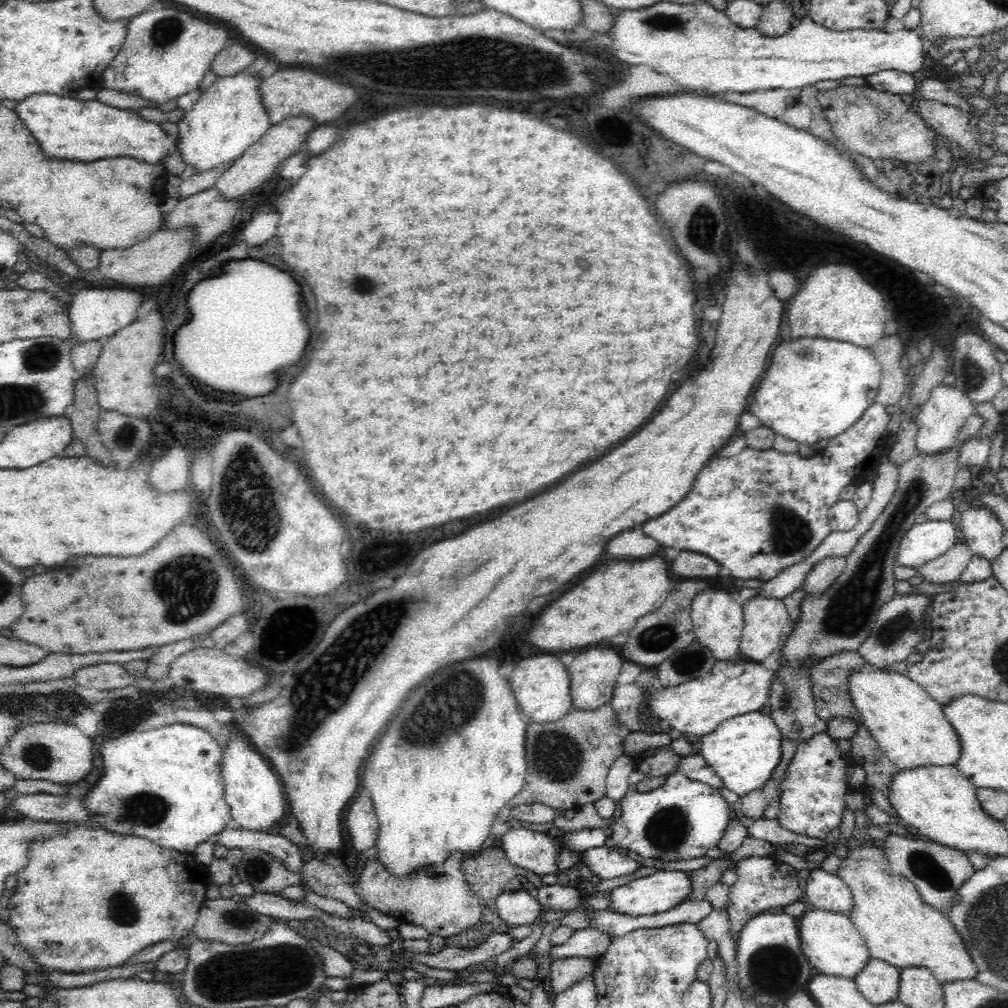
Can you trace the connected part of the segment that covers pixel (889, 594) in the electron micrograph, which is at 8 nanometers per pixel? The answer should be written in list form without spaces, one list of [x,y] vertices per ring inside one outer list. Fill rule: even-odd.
[[[975,412],[960,428],[958,444],[942,454],[924,456],[915,454],[900,466],[897,489],[880,511],[870,528],[856,541],[852,552],[847,556],[844,572],[832,582],[832,586],[818,595],[806,594],[800,604],[800,616],[791,623],[782,641],[779,668],[773,672],[768,692],[769,717],[780,733],[781,755],[771,777],[755,791],[749,792],[738,801],[740,809],[750,818],[762,817],[766,806],[779,795],[779,786],[797,748],[812,736],[824,732],[825,721],[816,712],[815,695],[810,678],[812,664],[820,662],[832,654],[846,650],[857,652],[870,636],[876,623],[879,610],[895,595],[893,564],[896,562],[898,544],[904,533],[916,524],[914,518],[922,514],[934,503],[950,497],[954,488],[956,473],[959,471],[957,456],[961,442],[976,435],[982,428],[984,419]]]

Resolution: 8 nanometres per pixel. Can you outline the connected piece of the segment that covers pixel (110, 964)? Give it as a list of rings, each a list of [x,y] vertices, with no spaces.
[[[74,828],[70,833],[57,835],[50,840],[36,840],[30,846],[28,852],[28,866],[24,866],[18,872],[17,890],[10,897],[8,904],[10,910],[9,927],[13,930],[18,941],[28,954],[32,955],[36,962],[49,970],[67,973],[94,973],[110,968],[118,968],[128,961],[136,952],[148,948],[160,942],[182,942],[184,938],[189,938],[192,943],[197,940],[195,935],[195,924],[200,909],[206,897],[206,887],[208,884],[208,870],[206,865],[196,862],[191,853],[183,853],[160,848],[150,840],[144,840],[140,836],[116,836],[113,832],[108,832],[102,828]]]

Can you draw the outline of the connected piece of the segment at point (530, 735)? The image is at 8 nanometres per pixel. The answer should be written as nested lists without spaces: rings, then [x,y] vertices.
[[[611,703],[591,711],[570,710],[560,719],[546,724],[527,722],[525,757],[527,775],[524,788],[505,807],[541,802],[556,810],[579,810],[583,804],[605,795],[605,782],[611,764],[623,755],[622,741],[628,732],[615,722]]]

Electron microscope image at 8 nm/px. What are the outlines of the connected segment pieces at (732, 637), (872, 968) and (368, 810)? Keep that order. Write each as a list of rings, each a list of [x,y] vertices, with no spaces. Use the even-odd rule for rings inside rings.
[[[710,587],[694,595],[691,600],[691,620],[695,640],[712,651],[716,660],[731,660],[734,653],[739,650],[739,642],[744,629],[743,606],[738,605],[728,592]]]
[[[870,957],[852,979],[863,997],[873,1005],[897,999],[899,968],[884,960]]]
[[[356,796],[347,807],[344,826],[348,830],[348,842],[356,852],[375,846],[377,824],[369,796]]]

